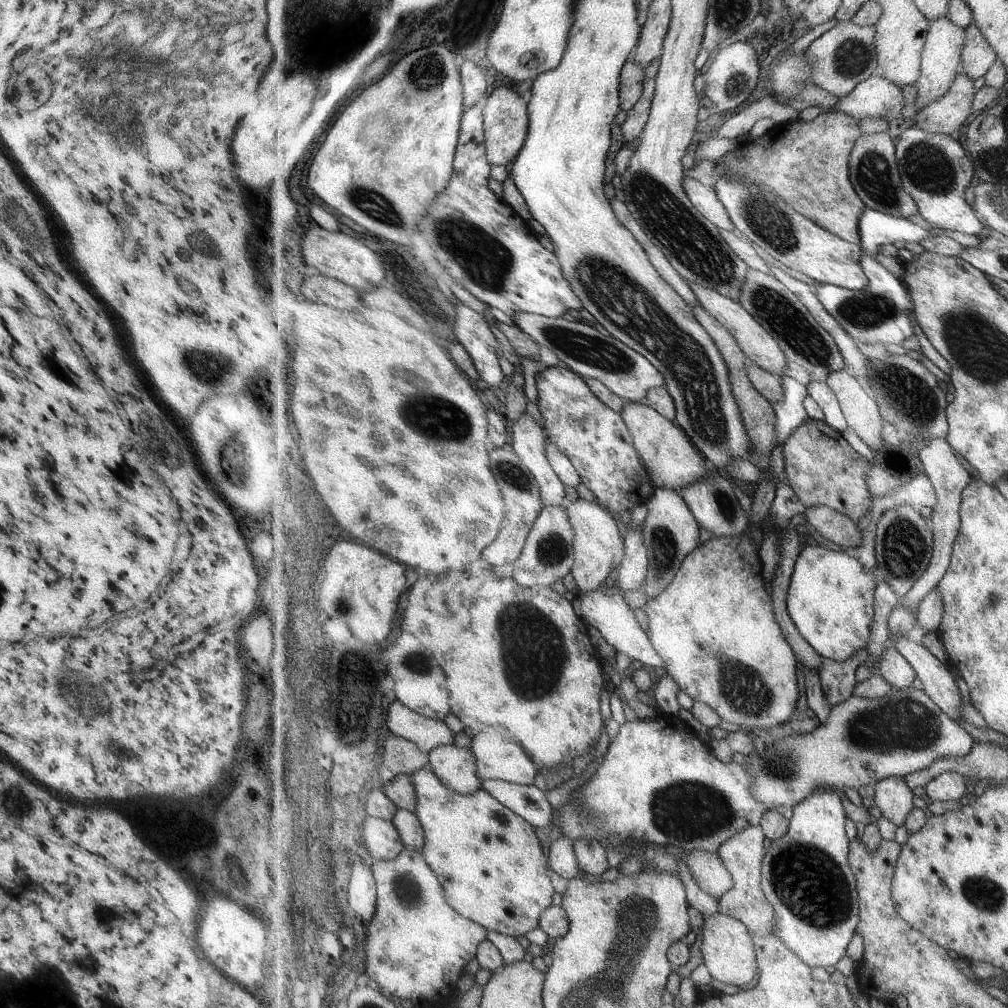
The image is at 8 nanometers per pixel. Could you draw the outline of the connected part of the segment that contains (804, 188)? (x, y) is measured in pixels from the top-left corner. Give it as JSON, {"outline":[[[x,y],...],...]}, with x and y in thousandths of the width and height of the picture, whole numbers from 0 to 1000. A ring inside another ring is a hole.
{"outline":[[[826,109],[816,110],[809,119],[792,120],[768,125],[754,136],[744,137],[736,141],[715,158],[719,163],[718,169],[709,162],[709,174],[726,175],[726,178],[740,182],[753,182],[764,185],[767,190],[771,189],[782,201],[785,201],[795,212],[807,217],[818,228],[833,234],[836,238],[846,242],[855,242],[853,231],[853,216],[860,206],[858,199],[852,194],[846,185],[843,175],[843,155],[850,138],[857,131],[853,126],[853,119],[837,111]]]}

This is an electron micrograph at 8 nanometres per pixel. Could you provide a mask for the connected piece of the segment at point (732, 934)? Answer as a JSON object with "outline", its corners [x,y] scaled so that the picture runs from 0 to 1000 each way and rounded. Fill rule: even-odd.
{"outline":[[[715,905],[699,912],[695,923],[697,929],[695,943],[697,954],[703,959],[706,970],[738,981],[746,978],[753,967],[753,960],[750,937],[741,918]]]}

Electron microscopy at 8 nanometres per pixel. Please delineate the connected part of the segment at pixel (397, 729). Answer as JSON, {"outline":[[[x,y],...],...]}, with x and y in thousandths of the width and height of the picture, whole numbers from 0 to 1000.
{"outline":[[[394,692],[385,699],[385,705],[384,720],[388,728],[411,736],[423,747],[438,739],[449,739],[452,735],[452,729],[440,714],[416,708]]]}

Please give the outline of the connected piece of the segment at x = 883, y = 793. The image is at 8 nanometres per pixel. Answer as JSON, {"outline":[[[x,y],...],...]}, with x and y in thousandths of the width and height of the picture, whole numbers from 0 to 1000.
{"outline":[[[886,769],[871,776],[867,792],[875,810],[885,813],[890,819],[898,819],[902,807],[908,802],[908,788],[897,771]]]}

